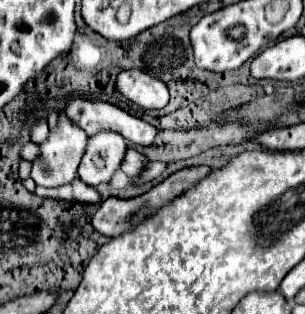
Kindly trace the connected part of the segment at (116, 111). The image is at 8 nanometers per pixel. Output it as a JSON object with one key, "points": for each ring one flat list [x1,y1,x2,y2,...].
{"points":[[71,100,65,108,65,114,85,130,87,136,95,136,97,132,111,130,121,134,129,144,149,146,155,140,155,126,143,122,127,114,125,110,109,104,109,102,93,102,93,100]]}

